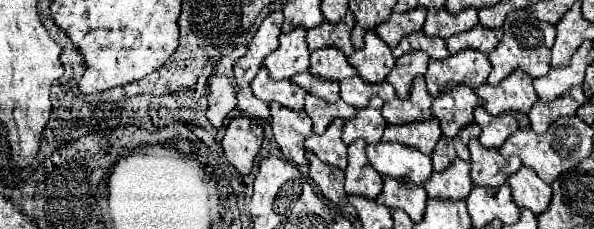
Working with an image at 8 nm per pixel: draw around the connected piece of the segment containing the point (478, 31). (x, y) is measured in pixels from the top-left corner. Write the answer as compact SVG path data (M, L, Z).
M476 24L472 30L466 30L464 34L454 34L446 38L446 46L450 54L456 54L458 50L464 50L464 48L476 48L488 54L490 50L496 48L496 44L499 44L503 35L503 28L486 28L482 24Z

